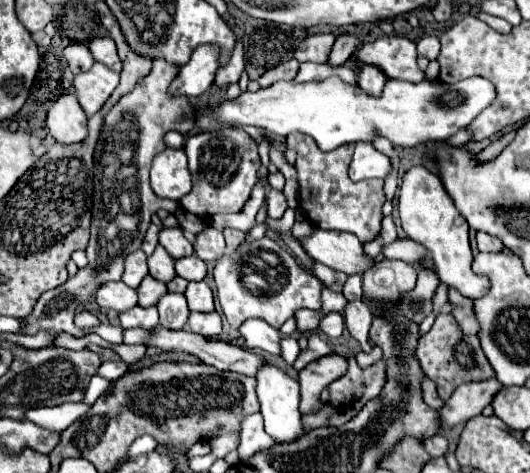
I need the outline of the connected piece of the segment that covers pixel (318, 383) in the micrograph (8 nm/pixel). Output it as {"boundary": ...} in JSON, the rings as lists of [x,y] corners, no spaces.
{"boundary":[[[329,354],[325,358],[317,360],[315,364],[309,364],[307,368],[301,370],[299,382],[301,382],[301,412],[303,414],[321,410],[319,394],[333,380],[337,380],[339,376],[343,376],[345,368],[347,368],[347,364],[345,364],[343,356]]]}

